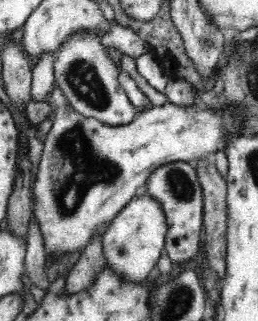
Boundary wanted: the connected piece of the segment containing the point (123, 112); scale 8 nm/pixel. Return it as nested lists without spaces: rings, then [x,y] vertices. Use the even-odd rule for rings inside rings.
[[[89,28],[74,29],[61,42],[53,58],[54,82],[70,106],[84,119],[99,119],[120,126],[138,114],[119,83],[119,67],[109,54],[108,45],[101,42],[101,33],[89,33]]]

